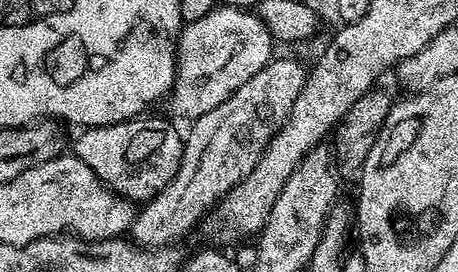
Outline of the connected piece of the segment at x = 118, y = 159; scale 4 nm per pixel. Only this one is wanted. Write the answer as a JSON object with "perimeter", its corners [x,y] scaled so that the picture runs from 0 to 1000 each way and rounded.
{"perimeter":[[[310,423],[249,460],[197,460],[179,471],[159,518],[157,574],[170,577],[236,695],[293,746],[328,739],[391,629],[397,493],[352,430]]]}

